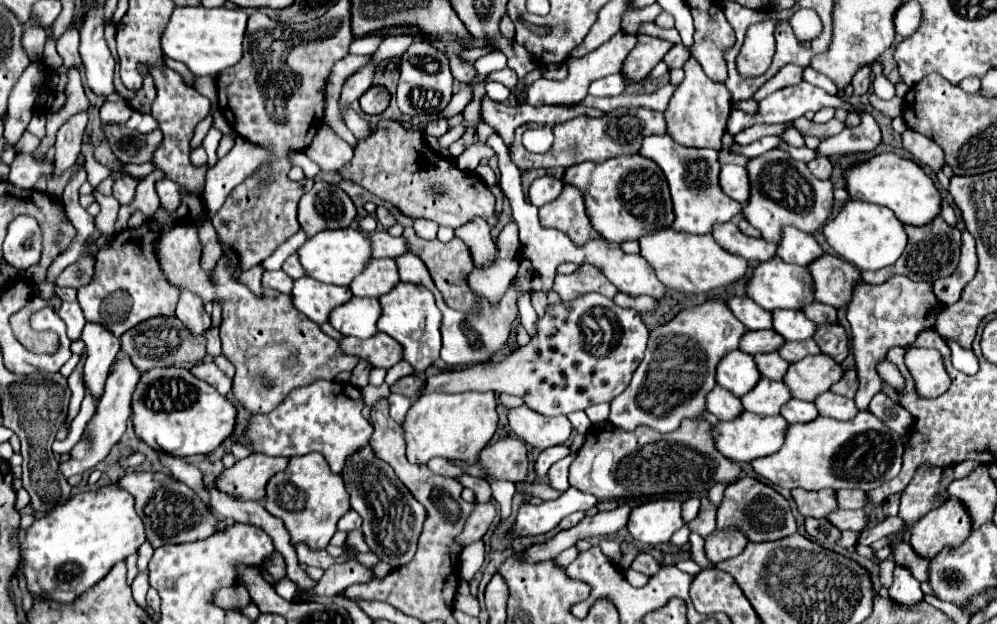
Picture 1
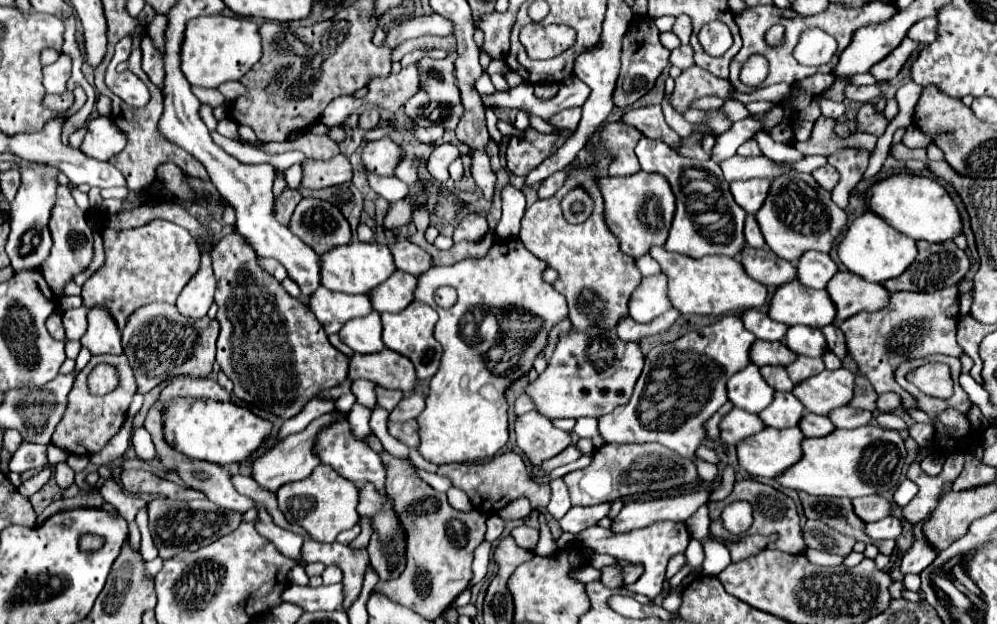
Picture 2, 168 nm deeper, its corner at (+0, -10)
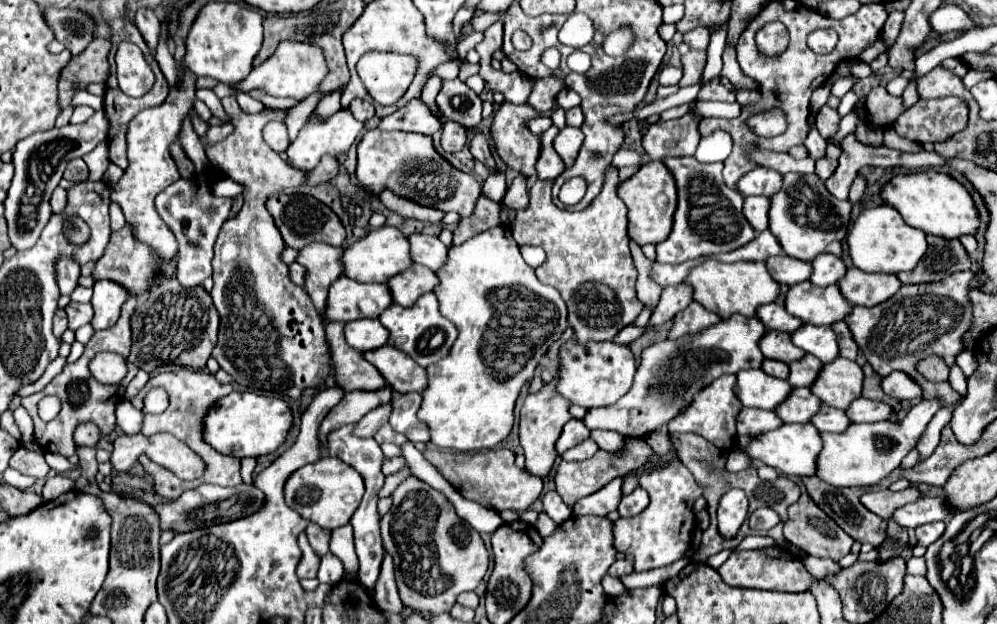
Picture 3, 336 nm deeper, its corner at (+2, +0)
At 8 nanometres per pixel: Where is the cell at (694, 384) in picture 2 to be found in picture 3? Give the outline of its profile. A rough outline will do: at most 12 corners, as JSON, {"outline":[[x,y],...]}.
{"outline":[[733,314],[647,346],[589,430],[657,432],[719,376],[759,368],[765,326]]}

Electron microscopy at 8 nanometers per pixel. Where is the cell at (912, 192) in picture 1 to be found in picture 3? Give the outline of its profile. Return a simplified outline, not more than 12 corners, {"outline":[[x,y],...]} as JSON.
{"outline":[[937,170],[881,188],[907,224],[933,236],[975,234],[969,192]]}

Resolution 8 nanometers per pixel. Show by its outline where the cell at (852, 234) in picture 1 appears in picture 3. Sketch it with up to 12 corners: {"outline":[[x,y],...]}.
{"outline":[[887,204],[865,208],[847,246],[863,272],[913,270],[925,232]]}

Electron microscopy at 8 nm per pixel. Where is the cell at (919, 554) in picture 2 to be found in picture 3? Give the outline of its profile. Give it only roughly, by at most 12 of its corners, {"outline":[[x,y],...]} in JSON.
{"outline":[[945,522],[915,528],[917,544],[929,546],[945,530]]}

